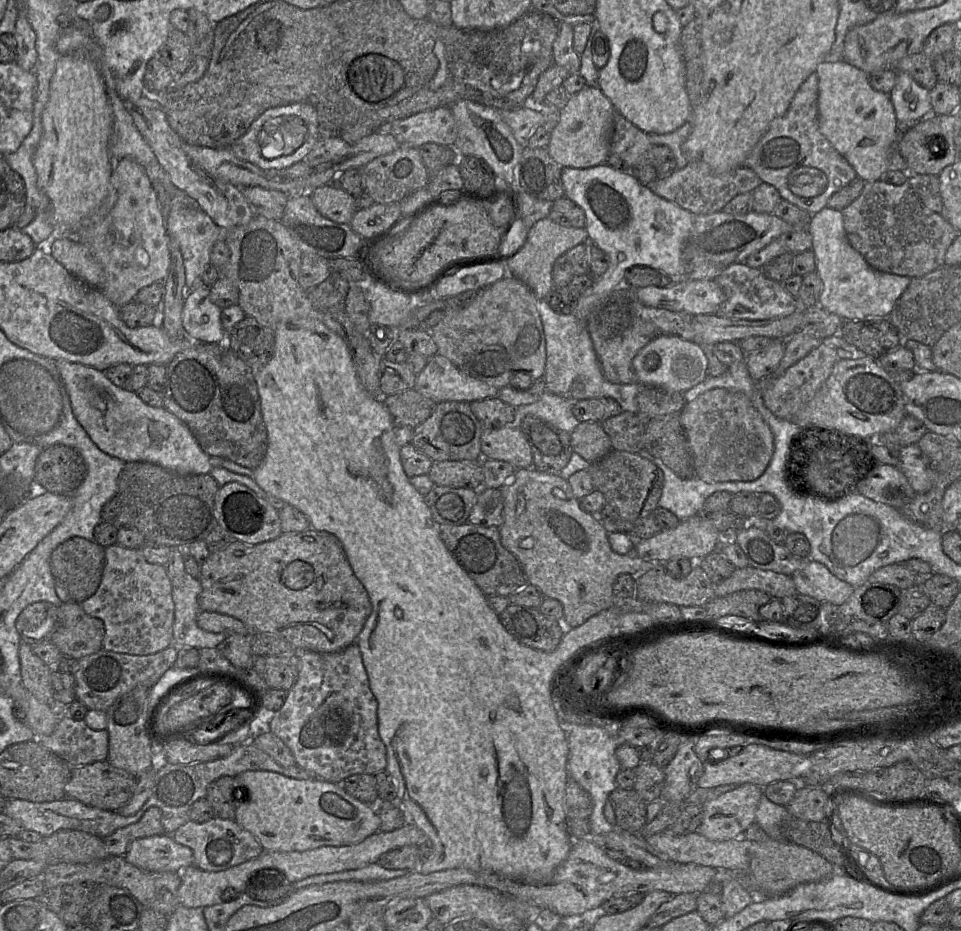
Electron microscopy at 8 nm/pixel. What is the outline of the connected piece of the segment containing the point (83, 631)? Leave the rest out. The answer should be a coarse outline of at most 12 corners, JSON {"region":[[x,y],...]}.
{"region":[[76,602],[59,606],[52,636],[79,660],[103,649],[102,620]]}

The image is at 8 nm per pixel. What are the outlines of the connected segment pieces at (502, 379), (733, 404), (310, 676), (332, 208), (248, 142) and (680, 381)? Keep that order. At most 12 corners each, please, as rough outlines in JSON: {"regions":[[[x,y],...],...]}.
{"regions":[[[507,275],[431,329],[438,353],[497,389],[543,379],[538,299]],[[709,390],[679,415],[696,476],[754,481],[773,434],[744,393]],[[357,644],[298,651],[269,730],[342,783],[387,766]],[[332,183],[310,198],[333,222],[349,224],[357,211],[354,197]],[[267,109],[225,148],[262,170],[303,161],[322,136],[316,110]],[[659,336],[632,360],[644,386],[684,393],[707,377],[703,348]]]}

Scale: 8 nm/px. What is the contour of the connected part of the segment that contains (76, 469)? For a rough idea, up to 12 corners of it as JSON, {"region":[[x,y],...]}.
{"region":[[45,448],[35,481],[72,496],[87,476],[78,450]]}

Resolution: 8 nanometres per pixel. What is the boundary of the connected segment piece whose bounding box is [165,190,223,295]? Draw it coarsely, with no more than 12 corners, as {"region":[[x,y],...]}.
{"region":[[183,191],[165,227],[179,246],[186,292],[201,283],[223,231]]}

